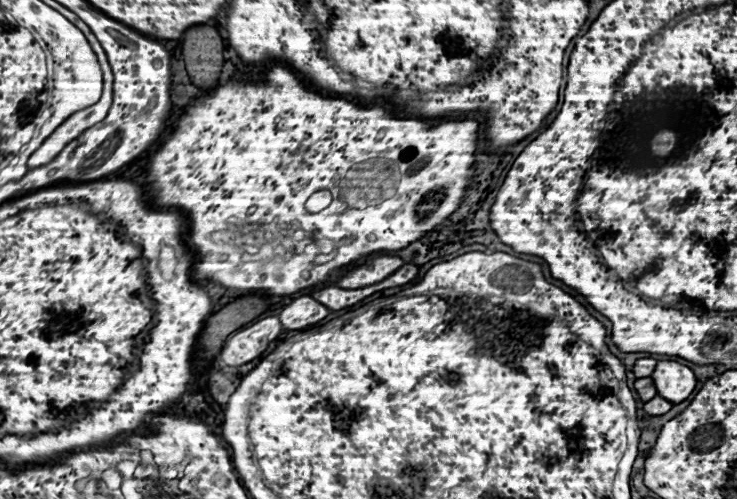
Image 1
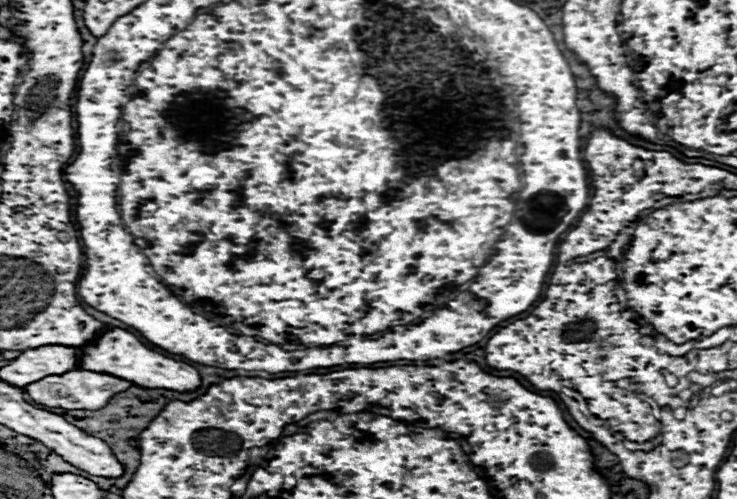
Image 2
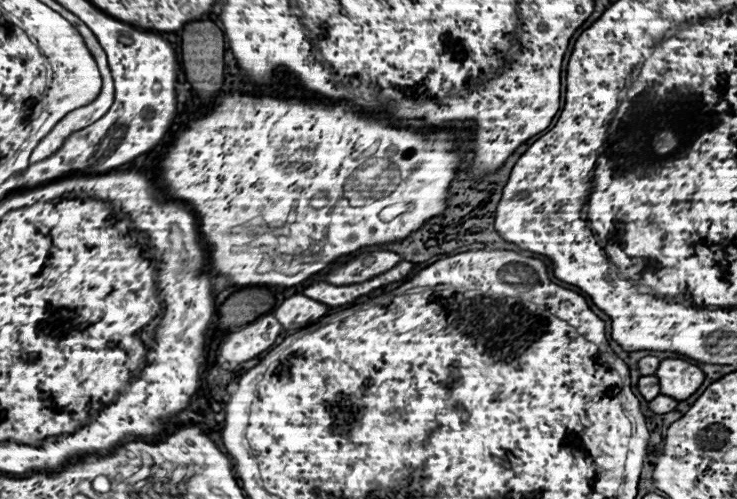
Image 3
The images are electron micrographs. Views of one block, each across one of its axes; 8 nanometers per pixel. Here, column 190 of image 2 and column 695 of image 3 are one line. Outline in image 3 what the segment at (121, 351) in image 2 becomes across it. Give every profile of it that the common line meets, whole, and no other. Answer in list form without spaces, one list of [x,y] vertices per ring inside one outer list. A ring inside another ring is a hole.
[[[662,360],[656,370],[656,378],[660,382],[660,392],[674,396],[678,402],[690,398],[704,382],[702,370],[684,360]]]

